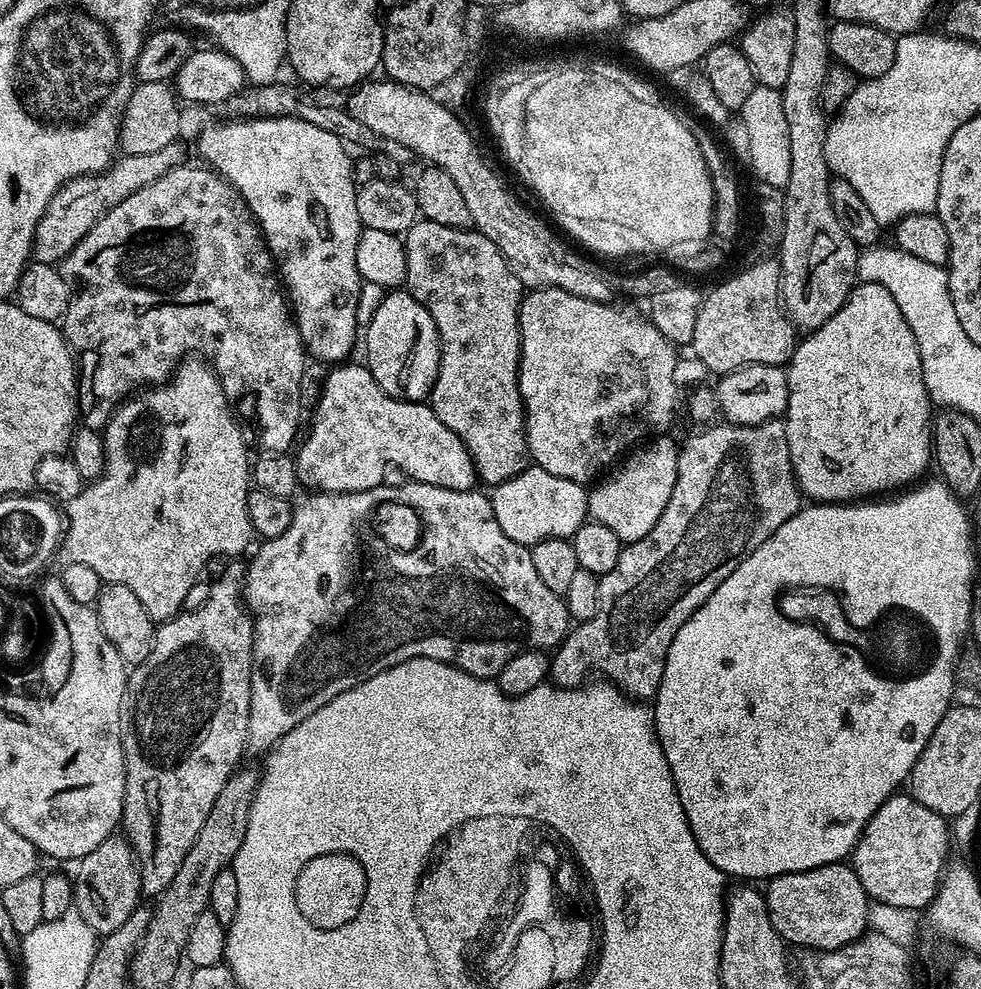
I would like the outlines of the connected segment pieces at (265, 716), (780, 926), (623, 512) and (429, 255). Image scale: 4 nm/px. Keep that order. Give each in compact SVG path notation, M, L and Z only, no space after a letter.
M407 482L402 486L386 486L381 483L377 488L365 487L359 492L320 492L312 494L305 504L297 503L295 505L292 521L286 530L286 534L278 534L278 538L273 540L265 540L259 546L260 549L256 553L251 553L252 561L248 564L248 577L245 575L242 580L242 596L246 601L246 607L252 613L256 637L254 638L254 646L252 647L252 689L250 690L250 726L248 727L248 747L247 751L267 753L275 748L277 740L281 740L286 734L290 734L290 730L294 730L298 726L298 722L302 722L306 718L310 718L310 714L314 714L314 710L318 710L322 706L326 706L326 702L330 702L330 698L334 698L338 694L342 694L346 690L350 690L354 686L358 686L362 682L366 682L366 678L374 678L374 674L378 674L387 668L398 666L407 660L437 660L438 662L446 662L452 664L455 668L461 668L466 674L471 676L483 676L485 678L496 678L502 668L506 666L512 658L525 649L552 650L564 643L565 636L570 631L570 617L568 608L564 604L563 596L554 594L554 590L550 590L542 583L542 578L538 578L538 570L534 570L534 558L531 551L525 545L514 542L514 538L508 537L502 530L502 526L498 526L498 518L494 518L494 510L492 509L491 499L487 495L484 496L480 490L463 492L462 490L446 490L442 486L430 486L429 484L421 484L419 482Z
M849 863L774 876L767 881L764 893L771 925L791 947L800 946L809 951L838 949L869 931L870 901Z
M661 434L649 439L643 446L629 451L628 461L617 472L609 471L589 491L589 517L602 522L602 526L607 526L609 530L614 530L614 534L618 534L624 544L633 544L638 538L646 538L646 534L654 530L658 518L662 518L666 502L670 502L680 457L677 441L672 441L670 437L671 435Z
M420 218L407 232L403 233L402 239L406 250L407 291L411 292L415 300L422 302L422 306L426 306L430 318L434 318L434 326L440 339L440 365L430 393L430 407L434 410L434 414L438 414L442 426L450 426L450 430L454 430L454 434L458 434L460 441L468 448L481 485L495 486L506 482L519 474L523 468L529 467L530 464L526 430L524 429L524 403L520 397L520 387L518 386L518 374L520 373L520 302L526 295L526 289L514 274L512 267L506 262L504 255L498 250L498 246L494 246L494 242L490 242L490 238L486 238L481 232L468 228L442 226L442 222L430 222Z

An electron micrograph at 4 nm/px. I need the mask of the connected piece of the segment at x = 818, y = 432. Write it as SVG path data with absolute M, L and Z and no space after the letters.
M857 283L849 294L848 300L842 306L842 310L838 310L838 314L834 314L834 318L827 320L821 328L807 333L797 343L792 359L786 365L786 371L788 374L788 405L782 417L786 430L786 446L790 446L790 462L796 475L796 483L801 493L809 501L822 504L863 502L869 498L879 497L881 494L892 494L897 490L904 490L915 485L925 475L923 472L927 470L928 464L930 468L934 460L932 450L934 405L928 398L926 382L922 378L922 358L918 352L918 342L914 338L914 330L910 330L910 322L906 322L898 302L894 302L894 298L890 294L890 290L886 290L886 286Z

